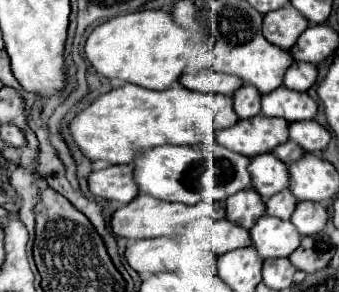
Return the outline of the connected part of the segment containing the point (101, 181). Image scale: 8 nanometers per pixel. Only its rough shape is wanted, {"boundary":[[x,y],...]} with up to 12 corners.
{"boundary":[[131,165],[91,173],[95,197],[127,205],[139,195]]}

